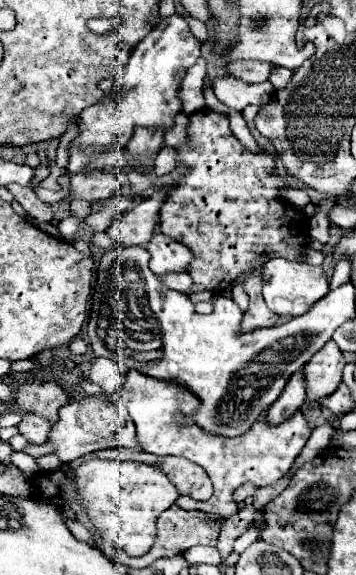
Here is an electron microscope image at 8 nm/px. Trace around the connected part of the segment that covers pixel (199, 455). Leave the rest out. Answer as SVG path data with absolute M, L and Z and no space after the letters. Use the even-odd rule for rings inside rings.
M136 371L128 373L124 389L116 391L114 397L128 409L132 421L136 423L142 451L162 457L164 455L186 457L192 463L202 465L208 475L210 469L214 469L214 473L210 475L214 495L206 501L206 513L216 513L222 517L230 517L236 513L236 503L232 499L234 489L238 489L246 481L252 481L258 487L272 485L290 471L294 459L302 453L306 441L310 439L306 417L300 411L278 427L270 427L264 421L264 417L260 417L260 421L256 421L256 425L244 437L234 439L212 437L210 433L196 429L196 423L192 421L192 413L196 411L196 405L200 405L200 401L196 401L192 393L180 389L178 385L160 385L160 381L152 381L150 377L144 377ZM176 413L184 413L186 423L176 423L174 419Z

